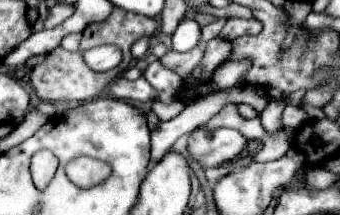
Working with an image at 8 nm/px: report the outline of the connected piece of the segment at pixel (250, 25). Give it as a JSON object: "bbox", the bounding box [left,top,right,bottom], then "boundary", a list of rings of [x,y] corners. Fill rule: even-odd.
{"bbox":[219,17,263,41],"boundary":[[[233,17],[233,19],[227,21],[227,25],[223,27],[219,37],[231,41],[231,39],[235,39],[239,35],[257,35],[261,29],[263,29],[263,25],[255,17],[253,19],[237,19],[237,17]]]}

